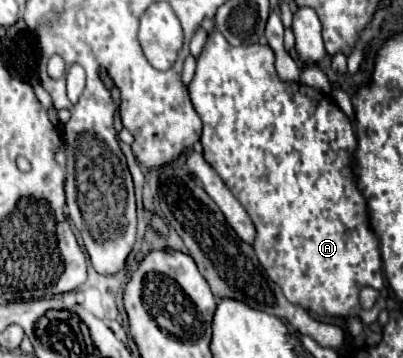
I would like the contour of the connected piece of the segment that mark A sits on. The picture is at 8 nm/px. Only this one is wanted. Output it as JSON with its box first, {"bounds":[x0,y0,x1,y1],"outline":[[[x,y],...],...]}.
{"bounds":[188,30,384,326],"outline":[[[218,30],[208,36],[206,46],[204,46],[204,50],[202,50],[202,54],[196,62],[196,74],[194,74],[194,80],[190,82],[188,90],[190,90],[194,110],[198,112],[198,116],[202,118],[202,124],[204,124],[204,130],[202,130],[202,136],[200,136],[200,142],[204,146],[204,158],[220,174],[224,184],[230,188],[230,192],[240,200],[244,210],[250,214],[250,218],[256,226],[256,232],[258,232],[256,242],[254,242],[254,250],[256,250],[256,256],[258,256],[260,264],[264,266],[266,274],[282,288],[284,296],[292,304],[298,304],[298,306],[314,312],[314,314],[320,314],[320,316],[342,316],[342,318],[358,316],[358,318],[364,320],[366,326],[374,324],[380,310],[384,308],[384,300],[378,298],[376,304],[370,310],[362,310],[360,302],[358,302],[358,294],[364,286],[372,286],[376,290],[382,290],[382,286],[384,286],[380,240],[376,238],[376,234],[370,226],[368,204],[366,204],[366,198],[362,196],[362,192],[358,190],[358,178],[354,174],[354,168],[356,168],[356,162],[354,162],[356,134],[354,134],[350,118],[336,104],[332,104],[326,94],[318,92],[316,88],[310,88],[310,86],[300,84],[300,82],[282,82],[276,74],[274,54],[272,54],[270,46],[252,44],[252,46],[234,48],[226,42],[226,38]]]}

